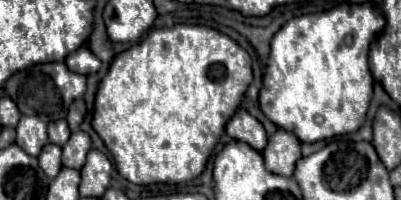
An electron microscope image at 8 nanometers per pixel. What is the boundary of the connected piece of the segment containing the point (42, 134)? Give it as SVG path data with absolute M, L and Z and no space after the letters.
M21 117L17 125L17 145L37 157L47 143L47 125L39 121L39 117Z

